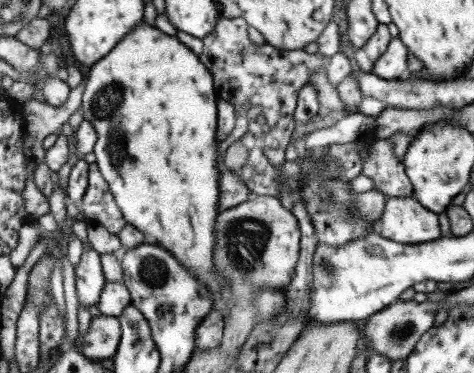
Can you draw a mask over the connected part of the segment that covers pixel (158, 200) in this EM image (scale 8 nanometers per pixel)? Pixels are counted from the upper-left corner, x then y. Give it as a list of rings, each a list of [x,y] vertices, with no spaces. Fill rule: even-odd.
[[[140,20],[122,39],[116,43],[102,59],[98,59],[94,65],[86,70],[86,81],[83,84],[81,94],[81,107],[83,110],[83,120],[88,121],[94,132],[96,133],[96,141],[91,153],[94,154],[95,165],[104,181],[108,183],[108,188],[112,192],[112,199],[116,202],[116,206],[120,209],[125,224],[134,226],[136,230],[142,232],[144,236],[152,236],[154,244],[166,248],[178,262],[186,266],[186,270],[198,280],[202,282],[208,290],[210,290],[210,298],[212,298],[211,308],[220,312],[222,323],[228,314],[228,300],[230,300],[230,291],[222,289],[222,281],[220,275],[216,273],[216,269],[212,267],[212,248],[214,248],[213,224],[218,211],[214,211],[216,200],[218,200],[218,187],[216,187],[216,179],[218,179],[218,171],[222,169],[216,167],[216,141],[214,141],[214,125],[216,125],[215,104],[217,98],[214,94],[214,87],[210,72],[200,63],[197,55],[194,55],[186,44],[180,43],[178,38],[166,34],[166,32],[158,30],[155,26],[147,25],[144,20]]]

